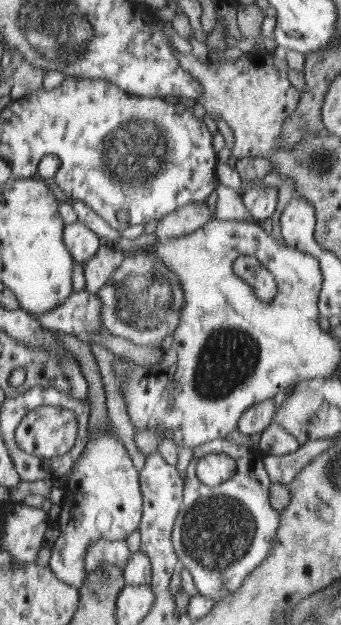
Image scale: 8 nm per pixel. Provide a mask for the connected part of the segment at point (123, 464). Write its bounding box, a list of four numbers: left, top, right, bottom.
[47,430,145,589]

